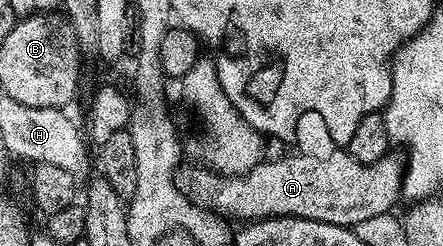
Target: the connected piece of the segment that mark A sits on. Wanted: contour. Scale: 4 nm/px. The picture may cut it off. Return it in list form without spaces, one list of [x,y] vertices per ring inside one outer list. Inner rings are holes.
[[[314,112],[298,115],[292,143],[298,147],[298,152],[280,157],[275,164],[261,162],[245,176],[221,176],[206,166],[183,167],[181,183],[195,204],[213,210],[222,218],[235,216],[238,222],[268,216],[299,216],[355,226],[389,213],[393,204],[400,200],[404,164],[394,154],[387,154],[375,164],[356,162],[345,147],[332,143],[324,118]]]

